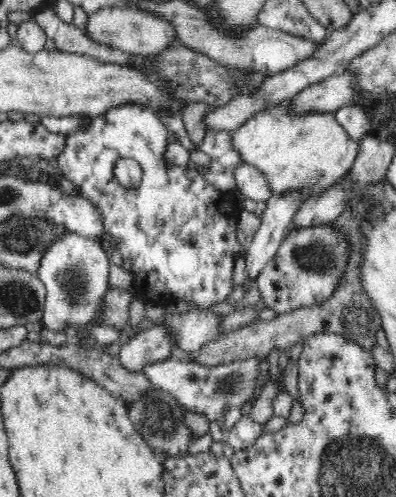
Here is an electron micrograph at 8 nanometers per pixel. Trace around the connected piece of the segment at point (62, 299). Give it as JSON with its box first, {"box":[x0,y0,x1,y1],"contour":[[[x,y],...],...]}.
{"box":[36,232,111,332],"contour":[[[74,232],[56,236],[42,253],[36,271],[47,289],[44,311],[37,327],[57,332],[66,325],[92,323],[92,319],[101,312],[103,295],[110,289],[108,276],[111,264],[110,251],[104,241]]]}

